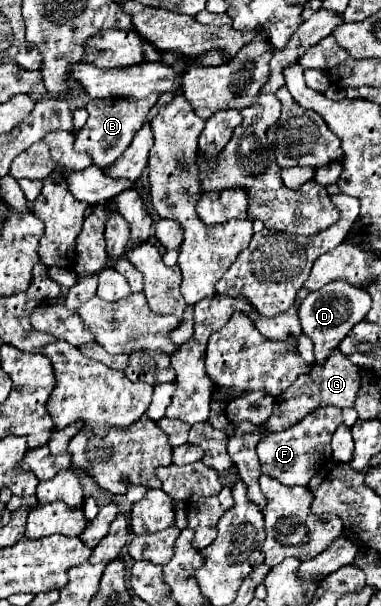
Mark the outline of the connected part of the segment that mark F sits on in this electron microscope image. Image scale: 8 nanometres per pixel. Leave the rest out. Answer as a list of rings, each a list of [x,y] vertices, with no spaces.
[[[324,407],[312,411],[308,417],[304,417],[304,421],[300,421],[300,425],[294,425],[288,431],[262,437],[256,447],[262,473],[278,479],[282,485],[308,485],[312,475],[316,475],[320,467],[332,461],[330,439],[338,425],[342,425],[342,411],[338,407]]]

